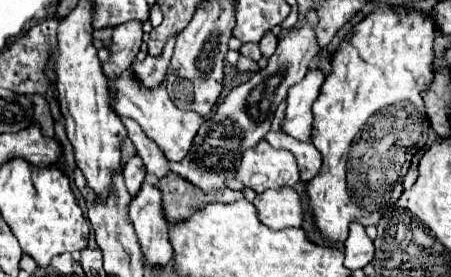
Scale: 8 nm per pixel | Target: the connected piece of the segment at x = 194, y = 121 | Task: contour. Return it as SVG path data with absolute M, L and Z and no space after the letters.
M124 71L114 83L116 83L116 93L112 95L114 111L118 115L132 117L134 121L138 121L142 131L148 135L148 139L152 139L164 151L164 157L168 161L182 161L186 157L186 153L190 151L190 145L196 137L196 131L200 129L204 119L200 115L196 115L194 111L178 109L170 101L164 85L158 85L152 91L140 87L140 83L136 83L136 79L132 77L130 71Z

